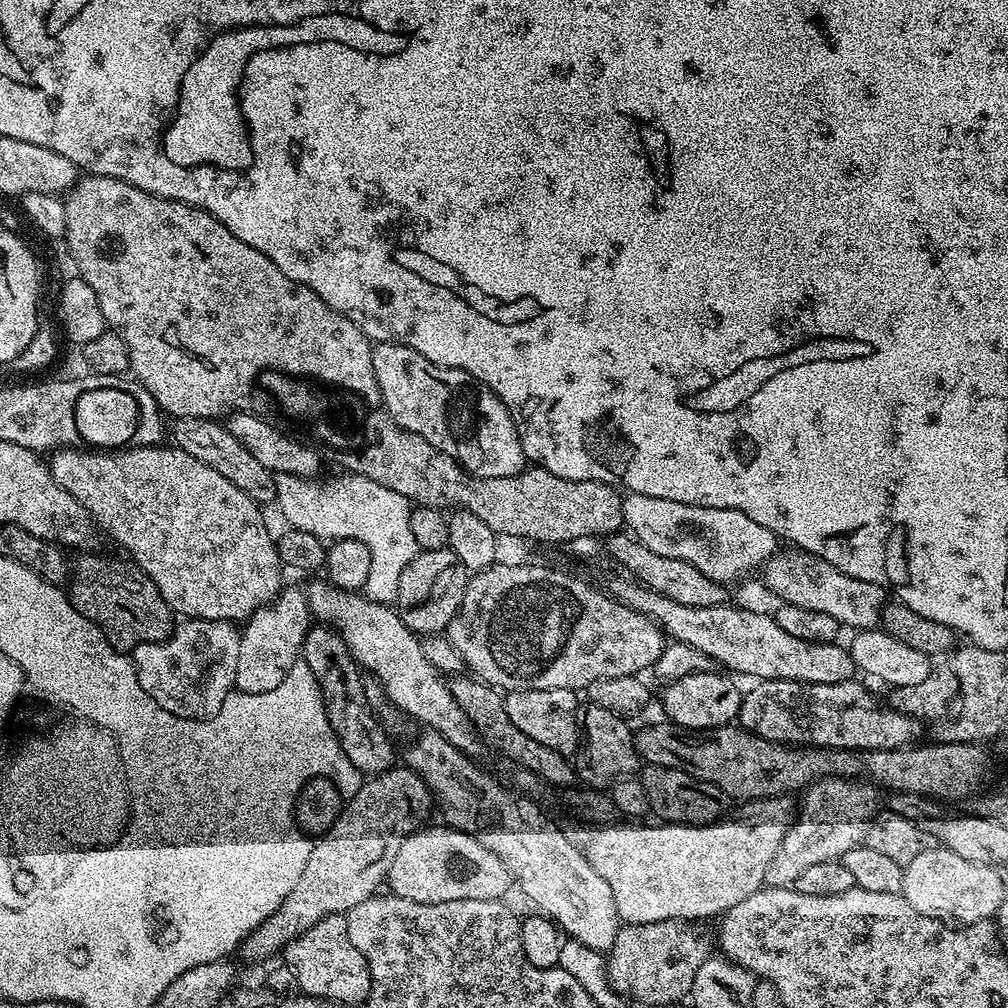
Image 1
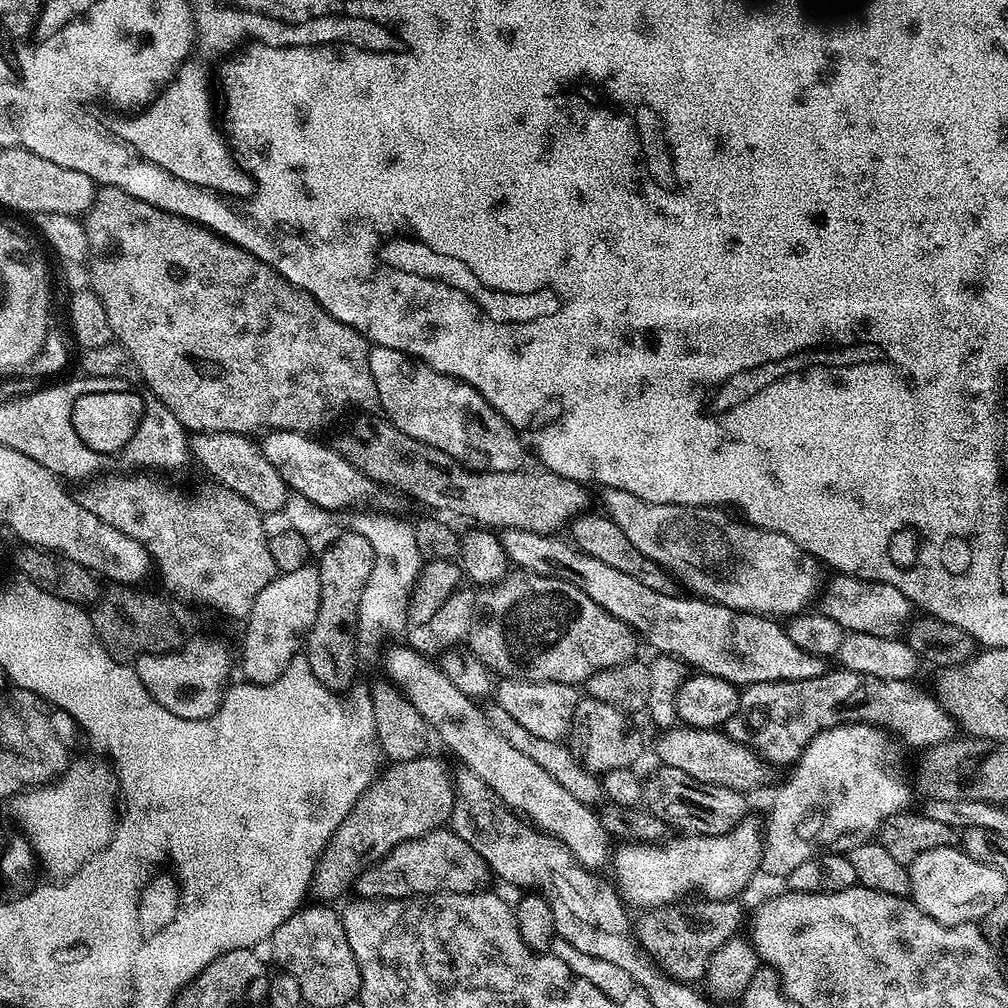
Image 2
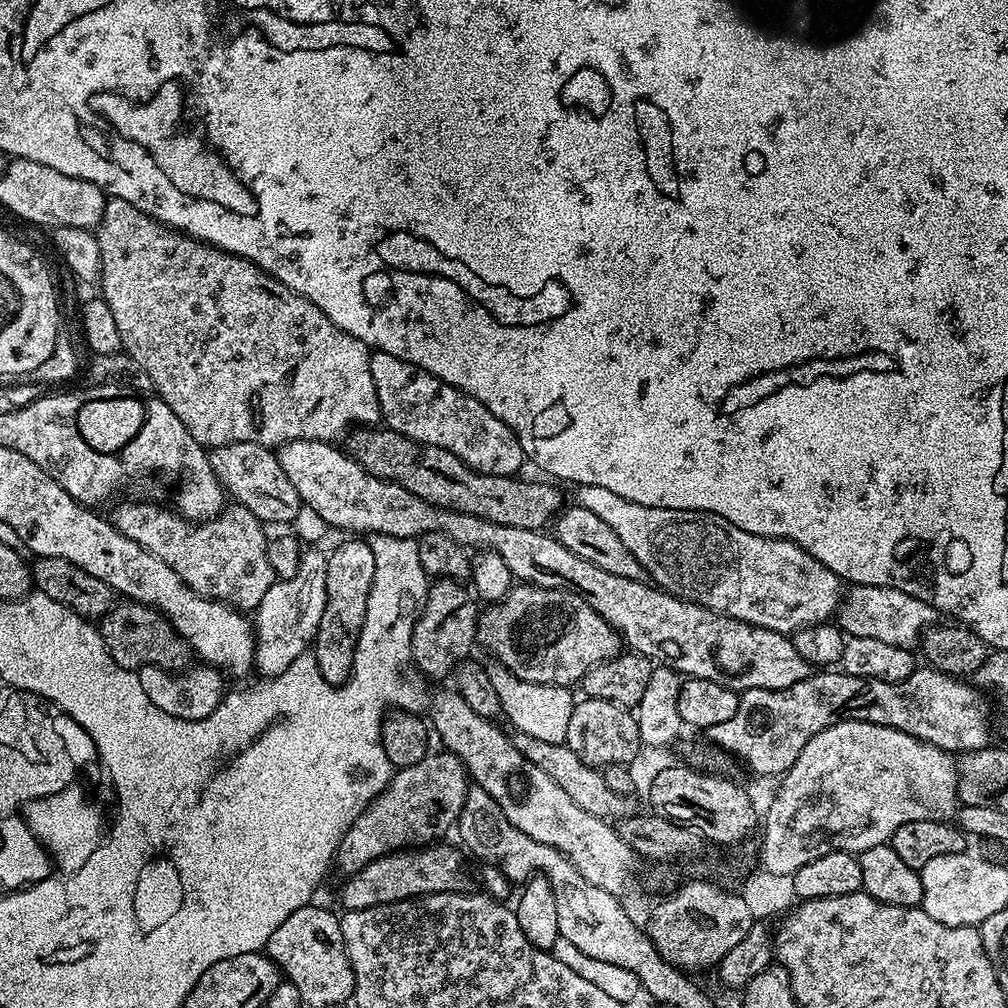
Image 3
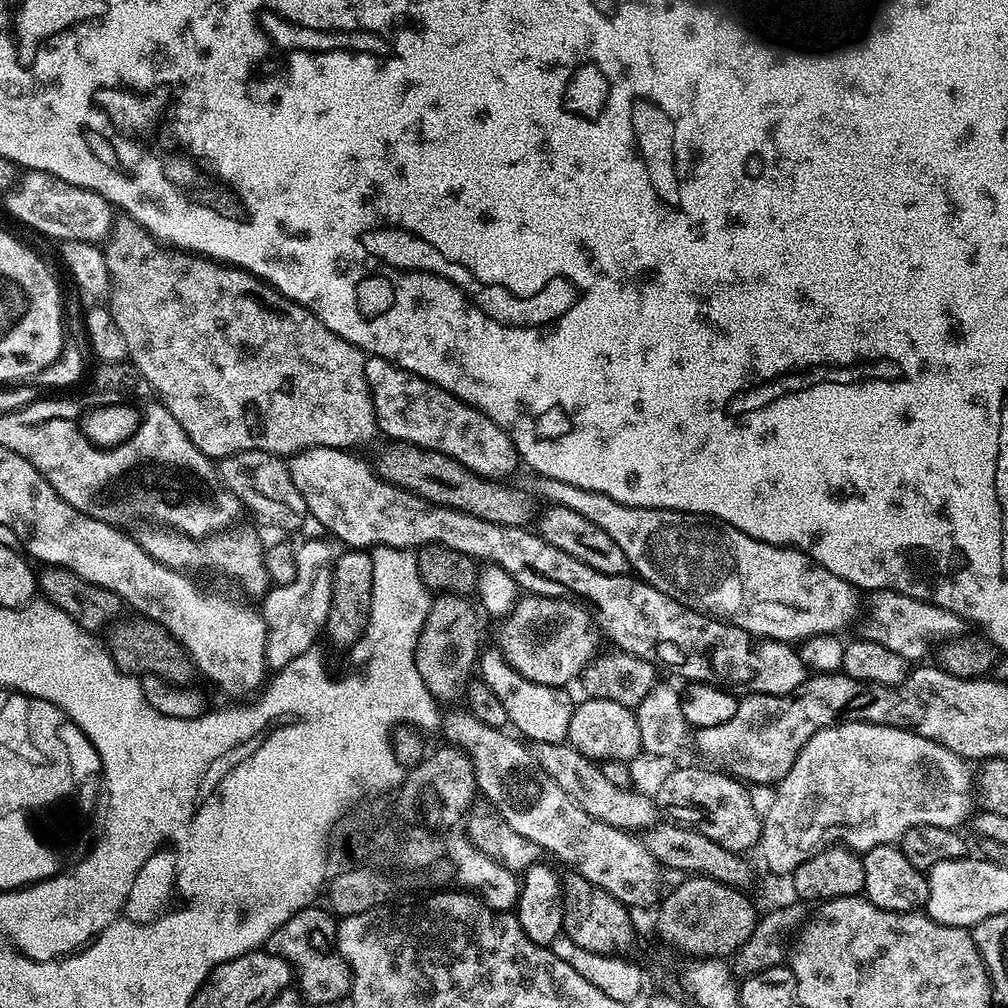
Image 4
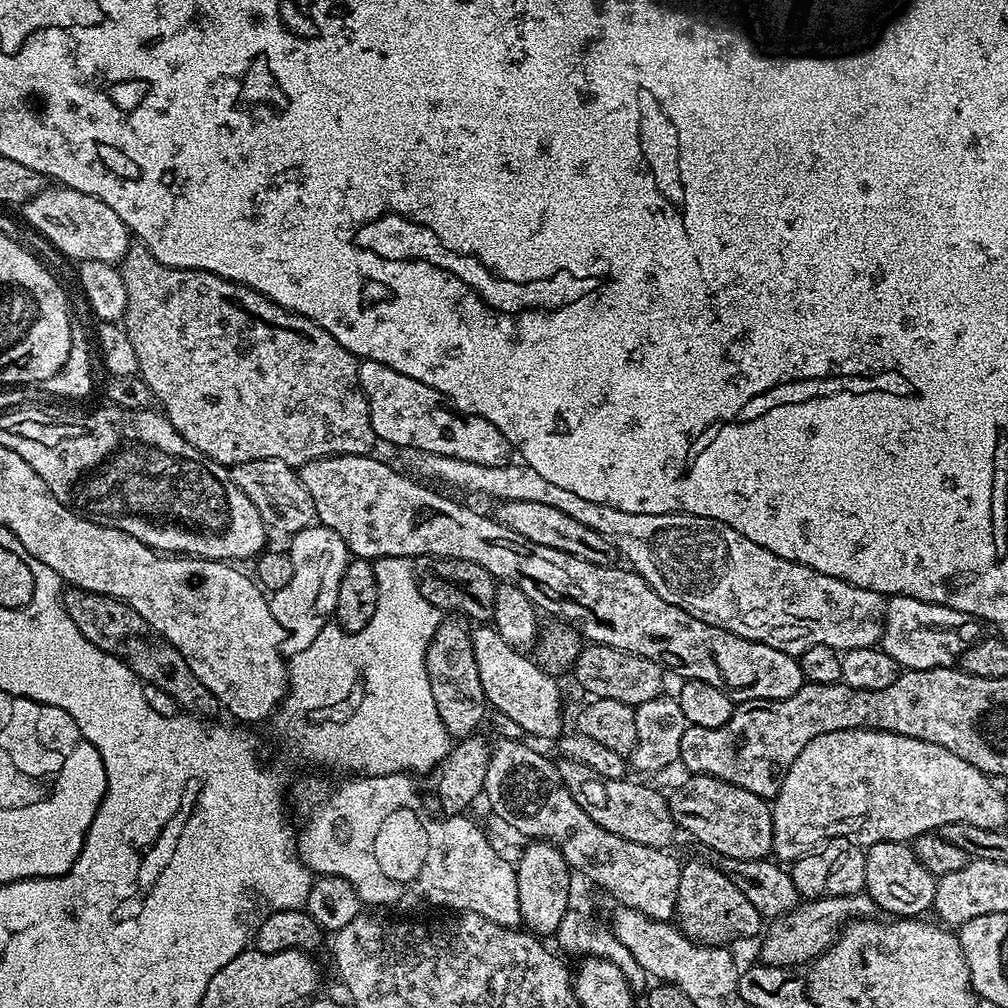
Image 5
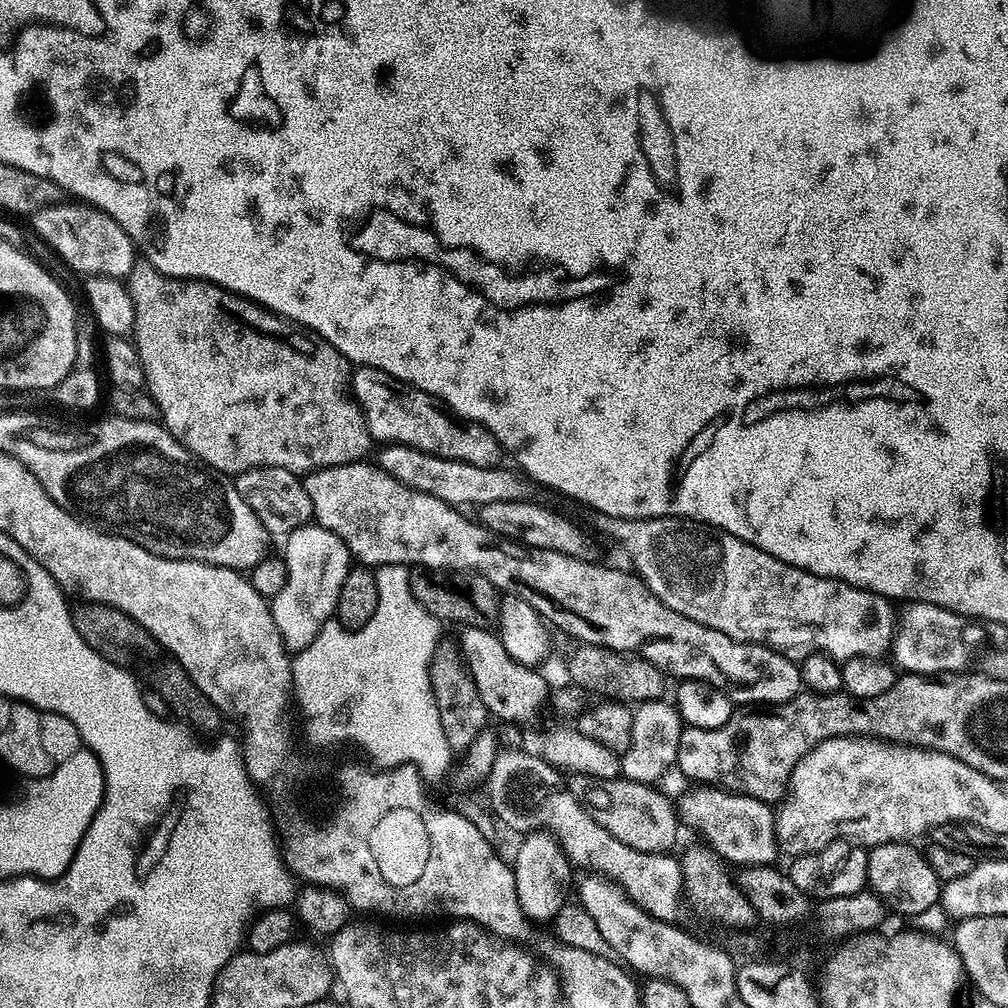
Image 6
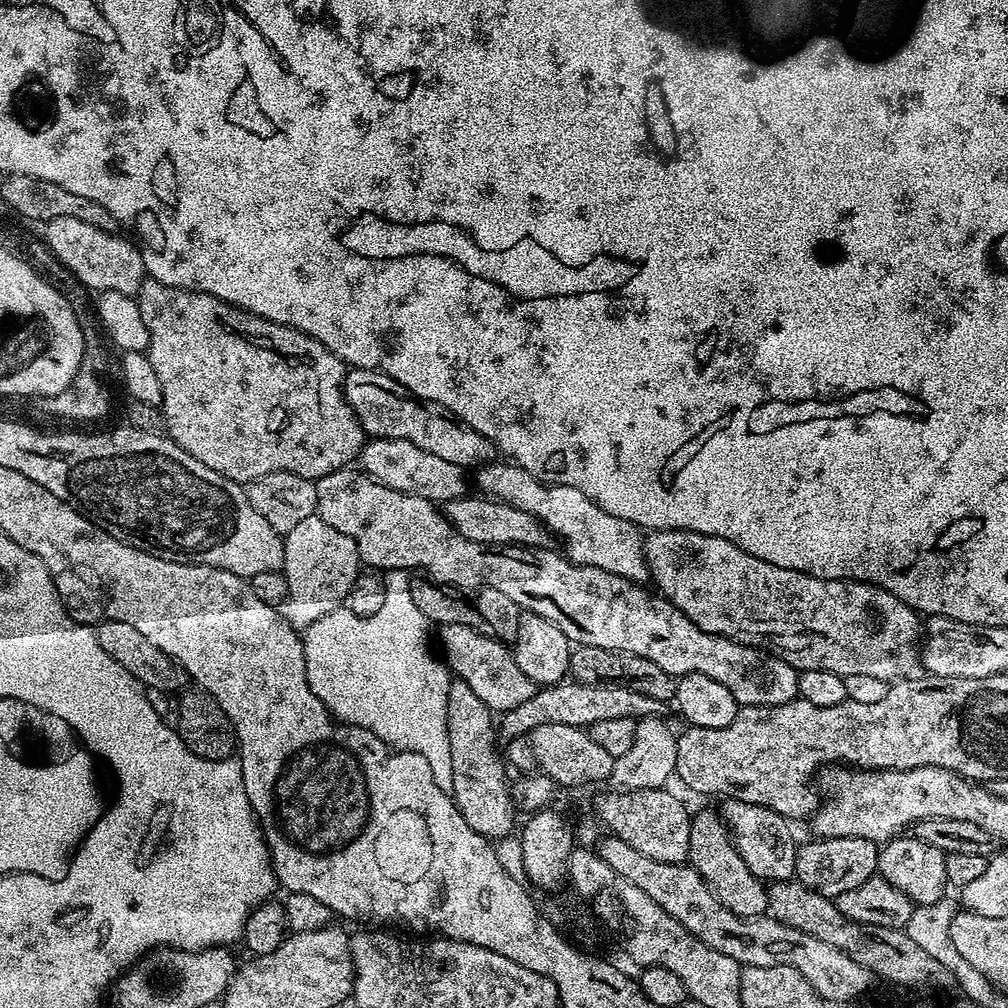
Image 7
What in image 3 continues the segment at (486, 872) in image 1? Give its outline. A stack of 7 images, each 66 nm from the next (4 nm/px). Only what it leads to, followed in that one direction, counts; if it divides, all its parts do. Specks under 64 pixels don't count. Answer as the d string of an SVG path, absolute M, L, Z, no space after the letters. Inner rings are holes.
M432 842L415 850L393 851L370 861L362 870L351 873L340 888L341 909L353 912L395 900L410 900L413 896L465 891L469 887L468 876L464 873L465 853L459 847L451 848L448 844L440 843Z

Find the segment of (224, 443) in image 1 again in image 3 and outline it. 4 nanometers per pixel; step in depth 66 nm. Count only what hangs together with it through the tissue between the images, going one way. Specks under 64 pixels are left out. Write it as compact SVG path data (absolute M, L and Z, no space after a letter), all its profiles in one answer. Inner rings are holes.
M228 443L209 451L208 461L225 491L261 523L290 524L301 508L300 495L277 462L275 453L258 443Z

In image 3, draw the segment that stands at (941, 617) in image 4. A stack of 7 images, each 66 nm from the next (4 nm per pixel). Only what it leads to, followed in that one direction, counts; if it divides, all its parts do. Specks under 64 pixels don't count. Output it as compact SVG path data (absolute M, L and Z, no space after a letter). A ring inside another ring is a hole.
M853 584L843 593L838 609L838 627L841 633L858 638L878 638L878 642L887 642L901 650L915 649L924 631L937 623L937 620L938 613L931 604L890 586Z

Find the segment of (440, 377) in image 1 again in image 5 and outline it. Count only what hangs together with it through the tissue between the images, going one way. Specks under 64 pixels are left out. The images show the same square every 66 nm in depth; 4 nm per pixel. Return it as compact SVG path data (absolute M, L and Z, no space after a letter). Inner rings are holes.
M360 360L358 382L368 403L368 413L377 441L396 444L397 449L417 448L446 458L462 458L478 466L502 466L509 463L510 445L506 437L481 416L465 416L434 386L406 378L382 362Z

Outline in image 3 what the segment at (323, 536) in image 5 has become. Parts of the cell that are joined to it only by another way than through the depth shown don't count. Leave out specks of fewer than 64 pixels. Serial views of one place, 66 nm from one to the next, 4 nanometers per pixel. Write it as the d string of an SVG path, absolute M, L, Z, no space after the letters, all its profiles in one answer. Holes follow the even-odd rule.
M305 551L300 557L298 574L294 574L294 578L289 580L277 579L273 582L270 590L266 590L266 598L262 598L262 602L254 610L254 635L256 642L274 642L274 640L290 642L290 644L276 644L276 650L274 648L266 650L266 652L280 652L282 654L282 658L274 660L278 664L266 664L266 666L270 666L270 670L273 670L272 666L278 666L278 672L286 670L286 666L290 666L290 662L294 662L294 658L305 655L309 651L310 645L315 641L318 622L322 622L322 610L326 606L327 565L328 558L323 551L321 553Z

